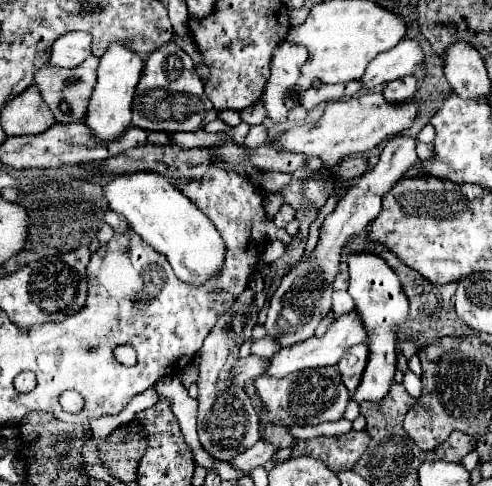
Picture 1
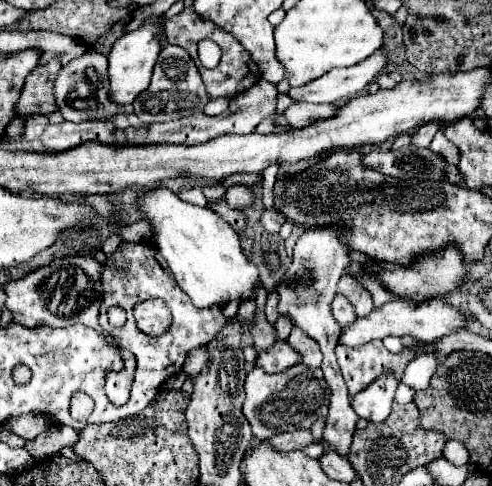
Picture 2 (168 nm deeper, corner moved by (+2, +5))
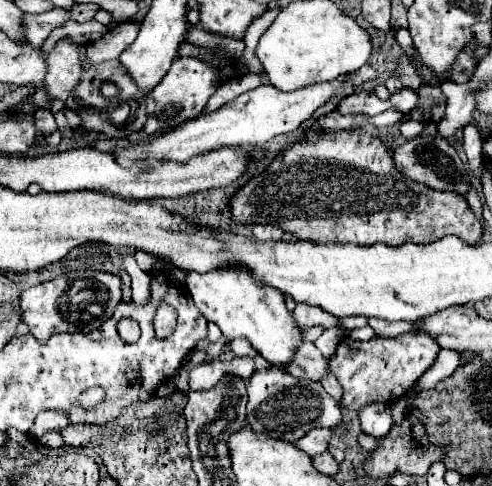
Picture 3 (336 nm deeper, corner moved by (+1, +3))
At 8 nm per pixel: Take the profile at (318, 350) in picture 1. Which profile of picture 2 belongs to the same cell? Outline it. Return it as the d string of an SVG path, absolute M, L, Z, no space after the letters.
M397 299L397 301L385 303L381 309L373 309L365 317L357 317L351 325L343 327L337 345L357 349L367 341L383 339L387 335L397 335L397 337L411 335L411 337L415 337L419 341L435 341L435 339L441 339L443 335L447 335L449 331L453 331L457 327L465 327L465 315L461 315L459 311L447 307L441 299L425 301L425 305L409 305L409 301Z

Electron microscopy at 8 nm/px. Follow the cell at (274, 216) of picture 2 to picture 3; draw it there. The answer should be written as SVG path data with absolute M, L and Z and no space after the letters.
M254 225L252 233L258 241L270 241L270 239L280 239L282 237L282 229L280 227L272 227L272 225Z

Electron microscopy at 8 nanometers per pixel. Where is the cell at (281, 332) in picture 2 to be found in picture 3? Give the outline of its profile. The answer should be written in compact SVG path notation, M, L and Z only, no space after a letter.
M306 303L296 305L296 309L294 309L292 315L294 315L294 319L298 319L298 325L302 325L302 329L304 327L314 327L314 325L320 325L324 329L330 329L330 327L336 327L338 325L338 317L328 315L320 307L310 307Z

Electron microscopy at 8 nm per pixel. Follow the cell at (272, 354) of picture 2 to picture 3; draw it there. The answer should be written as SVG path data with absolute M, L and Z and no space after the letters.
M302 343L294 355L294 361L286 365L286 371L298 379L322 381L328 375L328 359L314 347L314 343Z

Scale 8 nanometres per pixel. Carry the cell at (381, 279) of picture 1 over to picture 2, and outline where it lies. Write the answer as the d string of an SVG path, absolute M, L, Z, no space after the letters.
M383 373L381 377L377 377L377 381L367 385L361 393L353 395L351 407L359 417L365 417L375 423L385 421L387 415L391 413L397 383L399 381L391 373Z

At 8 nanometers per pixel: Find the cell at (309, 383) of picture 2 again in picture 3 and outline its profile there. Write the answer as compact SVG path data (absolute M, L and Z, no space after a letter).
M278 367L256 371L248 381L246 423L254 431L264 431L274 439L296 443L302 435L306 435L306 431L314 427L336 427L340 421L342 421L340 407L324 391L320 383L294 379L290 373Z

